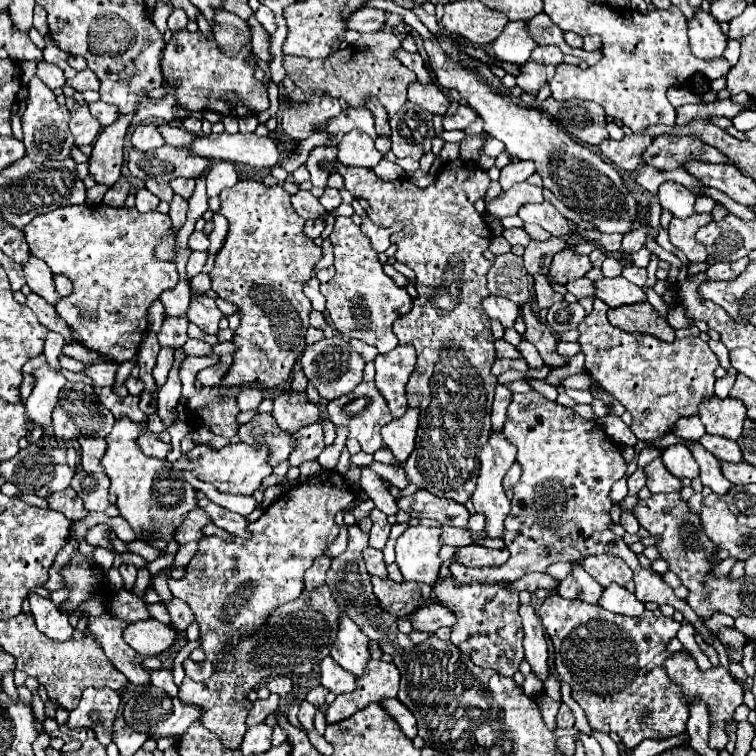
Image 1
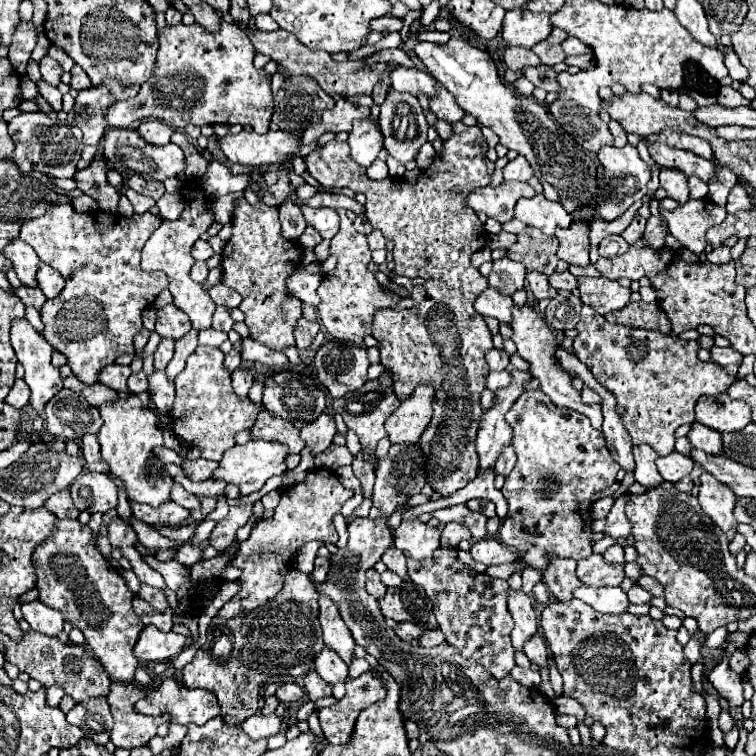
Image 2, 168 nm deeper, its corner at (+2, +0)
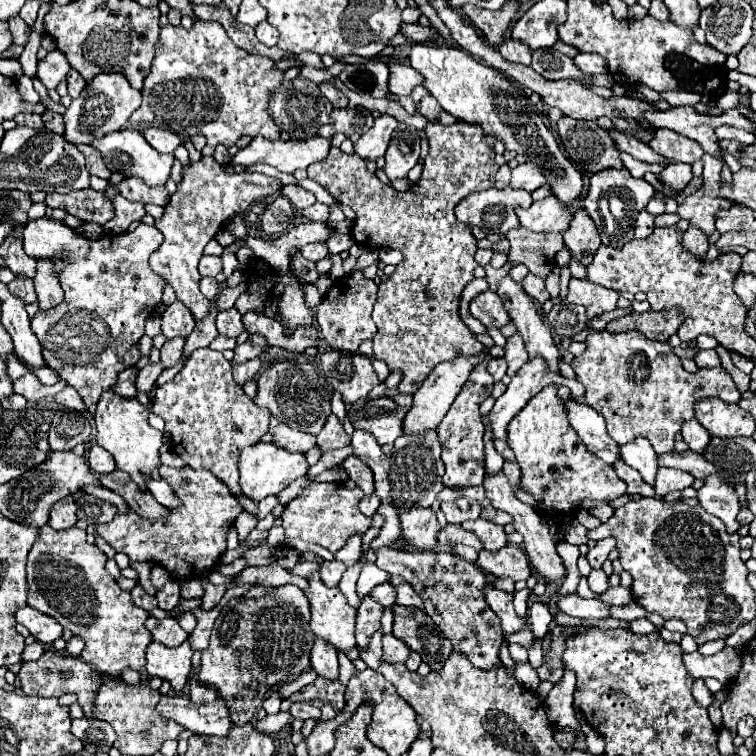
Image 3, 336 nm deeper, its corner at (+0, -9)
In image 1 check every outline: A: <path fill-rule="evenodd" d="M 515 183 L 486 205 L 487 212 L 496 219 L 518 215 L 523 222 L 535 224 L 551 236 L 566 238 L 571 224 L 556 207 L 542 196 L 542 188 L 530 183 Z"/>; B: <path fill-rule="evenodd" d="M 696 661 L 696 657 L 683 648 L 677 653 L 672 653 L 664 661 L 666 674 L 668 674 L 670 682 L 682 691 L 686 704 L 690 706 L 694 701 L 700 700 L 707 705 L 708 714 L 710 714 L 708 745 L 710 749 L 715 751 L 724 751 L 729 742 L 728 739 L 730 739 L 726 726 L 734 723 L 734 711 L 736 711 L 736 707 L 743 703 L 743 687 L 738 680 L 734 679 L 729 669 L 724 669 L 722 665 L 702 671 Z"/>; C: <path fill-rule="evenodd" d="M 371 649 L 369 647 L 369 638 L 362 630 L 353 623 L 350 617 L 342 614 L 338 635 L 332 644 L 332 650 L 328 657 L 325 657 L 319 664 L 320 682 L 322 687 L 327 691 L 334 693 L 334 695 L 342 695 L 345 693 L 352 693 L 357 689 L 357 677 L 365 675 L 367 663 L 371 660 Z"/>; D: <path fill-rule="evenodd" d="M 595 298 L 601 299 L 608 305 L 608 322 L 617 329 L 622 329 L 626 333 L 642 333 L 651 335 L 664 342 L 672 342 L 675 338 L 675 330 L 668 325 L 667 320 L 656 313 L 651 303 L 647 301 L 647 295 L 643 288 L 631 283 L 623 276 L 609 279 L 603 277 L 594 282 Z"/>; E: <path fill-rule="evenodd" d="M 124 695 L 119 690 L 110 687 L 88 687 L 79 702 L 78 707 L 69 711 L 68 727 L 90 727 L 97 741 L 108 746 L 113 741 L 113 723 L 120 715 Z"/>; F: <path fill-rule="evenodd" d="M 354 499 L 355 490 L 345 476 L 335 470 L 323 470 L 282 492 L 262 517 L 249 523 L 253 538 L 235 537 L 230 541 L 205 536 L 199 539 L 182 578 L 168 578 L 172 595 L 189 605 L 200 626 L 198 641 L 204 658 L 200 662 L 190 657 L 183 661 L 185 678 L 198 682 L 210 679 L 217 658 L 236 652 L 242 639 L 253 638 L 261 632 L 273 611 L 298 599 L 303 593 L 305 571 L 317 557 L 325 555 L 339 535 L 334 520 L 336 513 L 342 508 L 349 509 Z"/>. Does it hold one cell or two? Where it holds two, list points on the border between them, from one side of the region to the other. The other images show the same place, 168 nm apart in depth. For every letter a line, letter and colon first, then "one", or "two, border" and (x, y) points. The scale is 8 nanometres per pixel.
A: two, border (544, 201), (526, 203), (517, 211), (517, 214)
B: one
C: two, border (329, 655), (343, 668), (356, 678)
D: two, border (646, 301), (621, 304), (608, 308)
E: one
F: one

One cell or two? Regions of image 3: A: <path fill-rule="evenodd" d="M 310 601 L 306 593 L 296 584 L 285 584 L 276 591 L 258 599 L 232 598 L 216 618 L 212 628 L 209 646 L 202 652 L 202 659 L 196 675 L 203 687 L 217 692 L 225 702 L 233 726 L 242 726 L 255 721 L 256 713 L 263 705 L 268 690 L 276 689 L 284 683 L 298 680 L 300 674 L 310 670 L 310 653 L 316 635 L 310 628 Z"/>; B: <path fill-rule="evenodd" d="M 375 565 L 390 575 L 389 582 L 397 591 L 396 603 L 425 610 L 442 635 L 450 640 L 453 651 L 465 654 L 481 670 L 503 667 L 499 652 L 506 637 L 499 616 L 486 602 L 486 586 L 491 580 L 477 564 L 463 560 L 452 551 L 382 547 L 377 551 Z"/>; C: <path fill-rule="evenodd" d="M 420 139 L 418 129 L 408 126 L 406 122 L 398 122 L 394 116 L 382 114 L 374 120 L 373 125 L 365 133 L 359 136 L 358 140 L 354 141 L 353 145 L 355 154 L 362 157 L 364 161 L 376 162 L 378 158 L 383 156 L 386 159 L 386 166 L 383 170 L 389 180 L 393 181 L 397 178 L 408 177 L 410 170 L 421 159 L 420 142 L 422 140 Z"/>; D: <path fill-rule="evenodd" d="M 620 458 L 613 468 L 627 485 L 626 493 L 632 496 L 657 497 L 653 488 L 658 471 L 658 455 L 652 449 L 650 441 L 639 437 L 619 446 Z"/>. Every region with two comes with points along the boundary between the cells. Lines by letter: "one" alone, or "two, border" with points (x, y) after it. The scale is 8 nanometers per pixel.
A: one
B: two, border (390, 575), (398, 574), (405, 579), (415, 589), (415, 592), (421, 599), (423, 608)
C: two, border (398, 122), (392, 130), (383, 156)
D: two, border (619, 458), (633, 467), (652, 486)

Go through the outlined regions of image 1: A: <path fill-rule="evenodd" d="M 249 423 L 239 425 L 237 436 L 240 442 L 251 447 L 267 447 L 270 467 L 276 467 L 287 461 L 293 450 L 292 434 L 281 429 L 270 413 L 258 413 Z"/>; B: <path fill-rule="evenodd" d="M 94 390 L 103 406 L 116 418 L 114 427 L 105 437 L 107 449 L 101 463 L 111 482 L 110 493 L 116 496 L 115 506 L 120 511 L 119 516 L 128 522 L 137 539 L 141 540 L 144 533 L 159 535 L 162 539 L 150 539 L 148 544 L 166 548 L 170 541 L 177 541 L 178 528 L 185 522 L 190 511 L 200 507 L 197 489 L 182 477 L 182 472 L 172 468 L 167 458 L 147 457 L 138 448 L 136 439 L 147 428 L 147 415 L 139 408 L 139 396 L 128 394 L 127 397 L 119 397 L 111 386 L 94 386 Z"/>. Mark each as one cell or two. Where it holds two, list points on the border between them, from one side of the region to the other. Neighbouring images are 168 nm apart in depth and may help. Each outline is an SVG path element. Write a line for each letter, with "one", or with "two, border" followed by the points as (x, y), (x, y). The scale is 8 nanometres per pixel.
A: one
B: two, border (116, 420), (127, 417), (133, 422), (144, 422)

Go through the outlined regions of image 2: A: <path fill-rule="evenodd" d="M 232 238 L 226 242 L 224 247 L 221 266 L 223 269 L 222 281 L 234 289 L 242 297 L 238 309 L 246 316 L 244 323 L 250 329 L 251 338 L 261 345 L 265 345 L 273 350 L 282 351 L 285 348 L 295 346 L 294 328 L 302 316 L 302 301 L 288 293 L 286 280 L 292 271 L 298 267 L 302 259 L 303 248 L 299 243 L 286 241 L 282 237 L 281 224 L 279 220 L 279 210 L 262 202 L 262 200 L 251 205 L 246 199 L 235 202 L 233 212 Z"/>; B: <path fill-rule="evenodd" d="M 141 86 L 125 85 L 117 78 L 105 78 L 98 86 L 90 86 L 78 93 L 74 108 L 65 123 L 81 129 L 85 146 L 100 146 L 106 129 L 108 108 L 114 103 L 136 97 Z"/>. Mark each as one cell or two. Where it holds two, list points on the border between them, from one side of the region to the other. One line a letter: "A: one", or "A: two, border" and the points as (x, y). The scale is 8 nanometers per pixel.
A: one
B: one

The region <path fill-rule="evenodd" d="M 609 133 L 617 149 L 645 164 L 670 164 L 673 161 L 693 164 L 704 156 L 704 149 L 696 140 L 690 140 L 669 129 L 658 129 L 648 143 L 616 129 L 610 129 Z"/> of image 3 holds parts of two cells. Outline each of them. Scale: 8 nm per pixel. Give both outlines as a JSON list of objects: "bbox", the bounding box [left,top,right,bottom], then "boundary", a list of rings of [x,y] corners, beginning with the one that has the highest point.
[{"bbox":[610,129,673,165],"boundary":[[[610,129],[610,137],[614,140],[617,149],[623,150],[636,158],[636,160],[645,162],[645,164],[655,165],[660,163],[670,164],[673,162],[670,158],[666,158],[654,152],[650,145],[641,140],[636,139],[635,136],[626,134],[626,132],[619,132],[616,129]]]},{"bbox":[647,129,704,164],"boundary":[[[658,129],[647,144],[654,152],[672,161],[693,164],[704,156],[704,149],[696,140],[690,140],[669,129]]]}]

